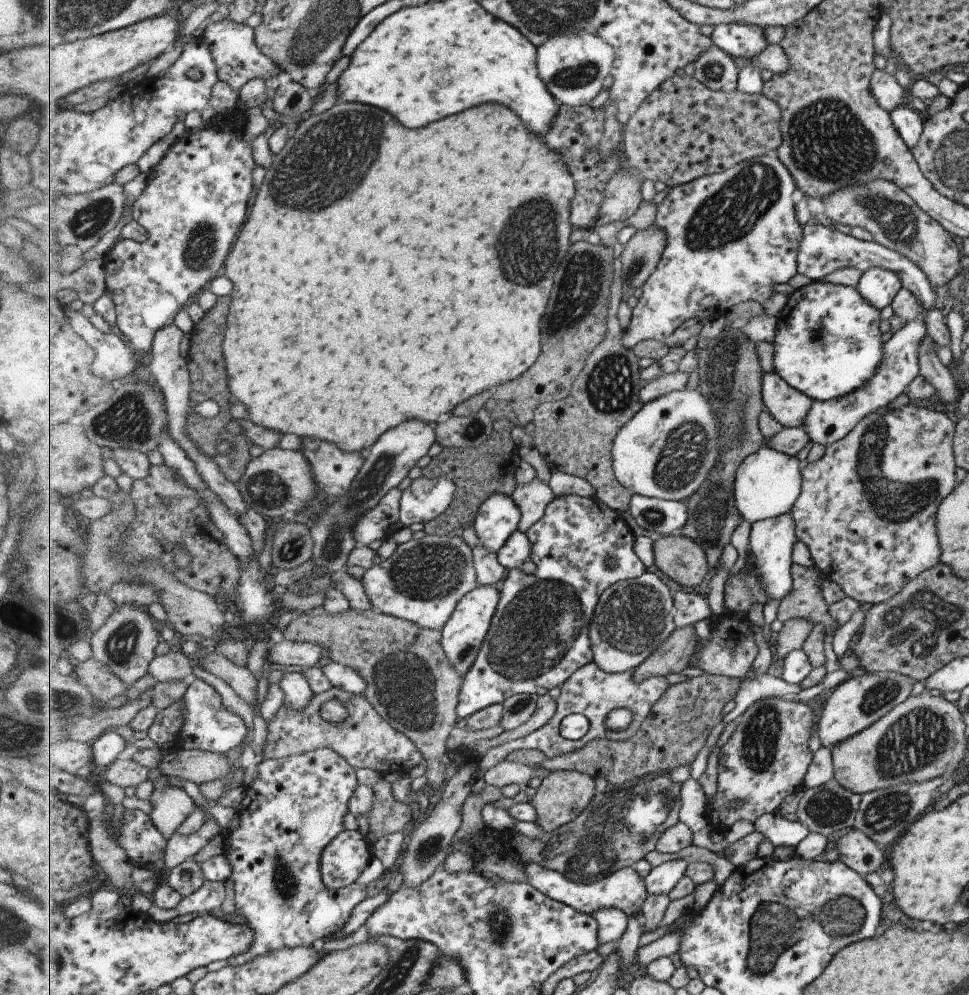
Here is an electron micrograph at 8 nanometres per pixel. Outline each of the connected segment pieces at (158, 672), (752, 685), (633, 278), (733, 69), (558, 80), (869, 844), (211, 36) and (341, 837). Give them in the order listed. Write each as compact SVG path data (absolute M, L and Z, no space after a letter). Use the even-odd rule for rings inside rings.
M170 651L166 655L156 656L150 664L149 674L158 682L181 682L193 678L191 657L183 651Z
M754 672L743 678L746 680L744 686L736 696L736 712L743 712L759 699L767 697L785 697L790 698L793 694L801 692L801 684L791 684L782 677L775 677L764 673L755 675Z
M656 223L639 230L624 246L621 253L622 293L629 288L643 288L649 277L658 269L666 249L666 231Z
M715 44L694 64L695 77L714 91L732 93L738 90L740 68L729 53Z
M572 30L538 47L538 71L543 82L559 103L573 108L593 102L593 98L603 90L605 78L612 71L615 59L616 52L610 42L591 30Z
M852 828L839 837L834 848L837 850L839 861L864 877L877 870L881 862L883 863L882 849L857 829Z
M225 17L218 23L205 25L202 35L205 42L213 48L214 59L218 66L218 80L226 82L234 90L238 91L253 78L261 78L264 81L273 76L278 76L279 79L286 77L280 64L263 54L258 47L254 28L244 26L243 23L231 22Z
M356 830L339 833L325 850L321 860L323 882L331 889L353 886L374 858L373 845Z

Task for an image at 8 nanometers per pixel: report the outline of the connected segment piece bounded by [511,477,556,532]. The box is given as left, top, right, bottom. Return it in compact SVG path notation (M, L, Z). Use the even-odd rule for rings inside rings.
M535 477L530 483L519 483L512 497L517 501L522 512L520 528L527 532L533 525L546 516L546 508L553 502L555 492L547 482Z

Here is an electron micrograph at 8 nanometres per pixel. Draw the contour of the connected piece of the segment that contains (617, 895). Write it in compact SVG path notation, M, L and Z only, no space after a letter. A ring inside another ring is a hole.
M523 863L523 866L529 882L552 899L567 903L578 911L590 915L594 915L603 908L619 908L627 915L627 918L636 917L644 922L641 910L644 909L649 894L647 894L645 879L639 876L633 867L627 867L609 875L601 876L599 882L582 883L577 879L567 878L559 871L552 871L535 863Z

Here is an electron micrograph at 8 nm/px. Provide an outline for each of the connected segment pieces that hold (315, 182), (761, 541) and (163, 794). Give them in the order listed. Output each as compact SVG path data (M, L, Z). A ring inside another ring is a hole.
M341 100L320 114L306 116L300 126L292 126L285 146L266 170L251 214L224 266L225 276L233 284L224 338L228 383L233 396L249 406L249 420L254 424L259 422L257 425L297 436L317 436L335 442L343 450L363 452L369 451L381 434L405 420L421 418L435 424L443 412L453 412L467 398L516 380L539 360L542 353L545 310L549 306L553 278L573 246L571 234L575 228L571 222L571 202L575 194L574 174L564 158L547 146L539 135L533 136L521 116L503 104L475 106L419 130L403 126L385 110ZM411 164L431 166L439 182L435 190L425 196L423 218L411 218Z
M790 514L763 519L751 524L749 550L756 556L760 583L770 600L783 600L794 588L794 546L798 541L798 524Z
M161 776L153 782L154 791L149 799L151 822L168 840L197 809L193 798L182 787L167 783L169 776Z

